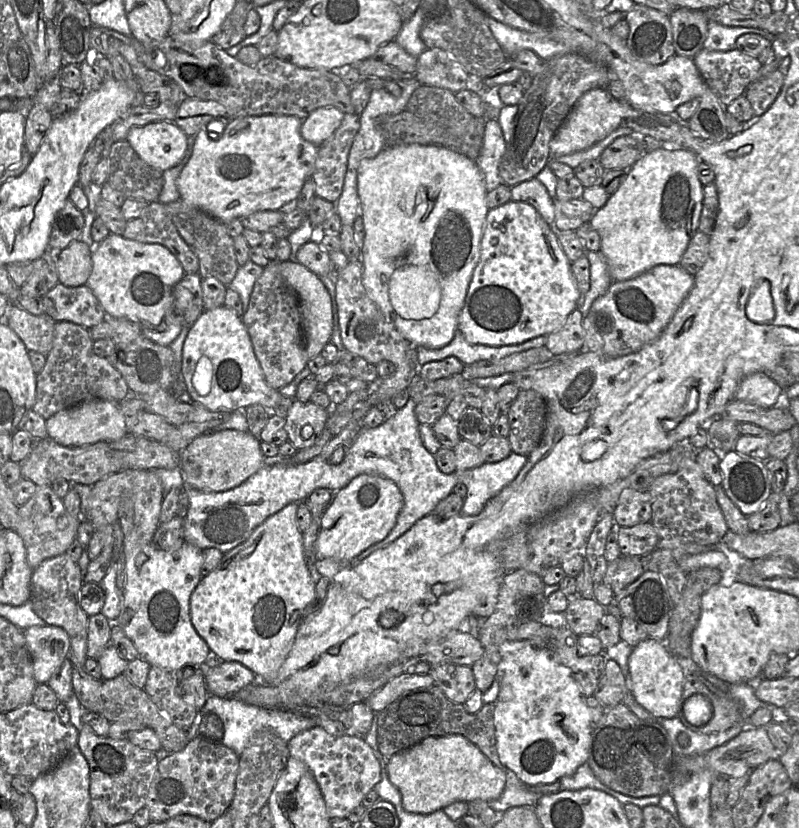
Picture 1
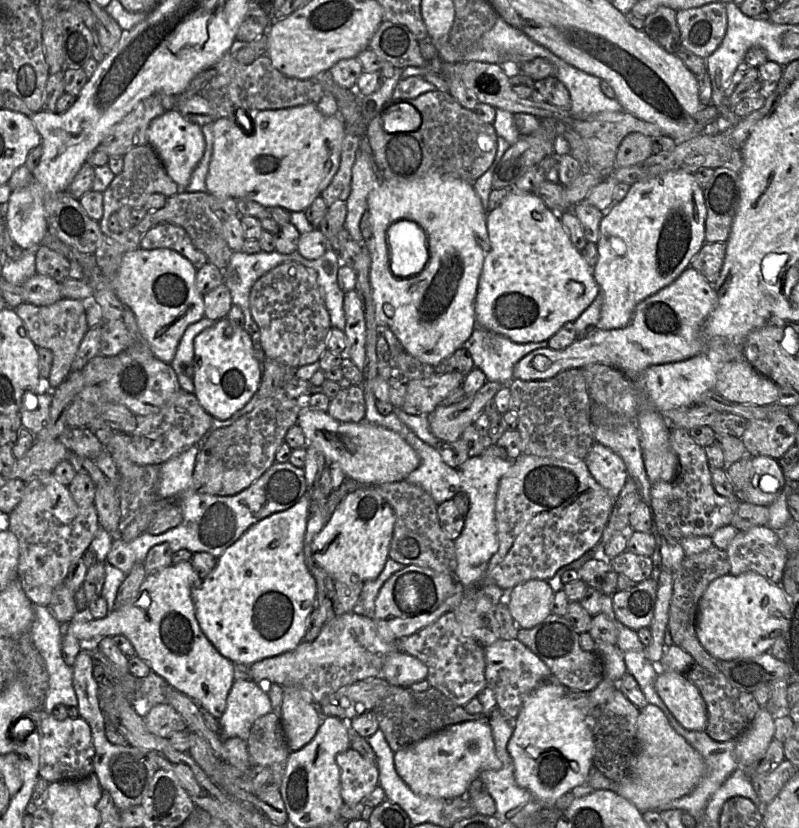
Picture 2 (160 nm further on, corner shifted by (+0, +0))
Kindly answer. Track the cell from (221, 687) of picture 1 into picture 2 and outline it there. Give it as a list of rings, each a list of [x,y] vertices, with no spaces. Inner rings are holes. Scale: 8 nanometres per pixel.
[[[354,611],[345,612],[329,619],[313,641],[301,641],[291,651],[255,662],[247,667],[247,675],[257,683],[269,680],[283,687],[303,688],[310,692],[313,701],[318,703],[344,686],[381,676],[386,657],[394,651],[399,651],[397,640],[381,635],[373,617]],[[361,644],[373,645],[374,656],[362,656]]]

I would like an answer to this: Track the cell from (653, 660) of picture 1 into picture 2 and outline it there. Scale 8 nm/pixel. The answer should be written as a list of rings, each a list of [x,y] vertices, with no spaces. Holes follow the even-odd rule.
[[[660,671],[655,681],[655,689],[682,727],[692,731],[705,731],[705,701],[684,673]]]

